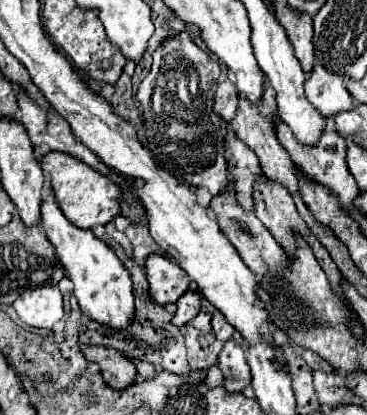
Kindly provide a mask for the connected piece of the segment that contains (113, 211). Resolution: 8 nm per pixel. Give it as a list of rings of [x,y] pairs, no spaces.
[[[49,152],[45,156],[45,162],[41,164],[43,170],[51,178],[51,188],[57,196],[57,202],[67,216],[69,222],[73,222],[79,228],[93,228],[97,224],[109,224],[119,214],[119,204],[123,200],[123,192],[117,182],[111,178],[95,172],[85,162],[79,162],[71,154],[61,152]]]

